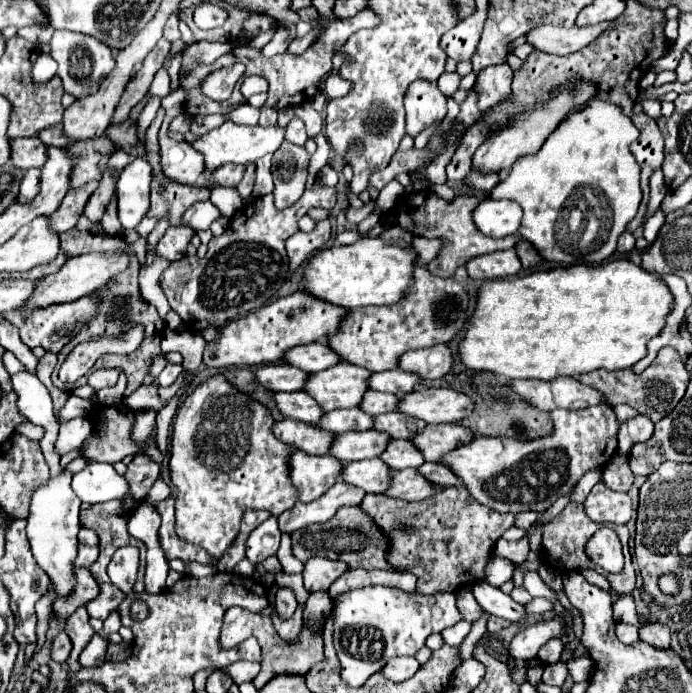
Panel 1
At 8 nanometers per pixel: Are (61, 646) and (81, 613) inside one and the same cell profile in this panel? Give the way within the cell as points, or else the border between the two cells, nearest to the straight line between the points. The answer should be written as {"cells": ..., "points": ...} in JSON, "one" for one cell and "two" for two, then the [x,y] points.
{"cells":"two","points":[[64,632],[66,632],[66,634],[70,637],[70,640],[73,644],[71,654],[67,662]]}

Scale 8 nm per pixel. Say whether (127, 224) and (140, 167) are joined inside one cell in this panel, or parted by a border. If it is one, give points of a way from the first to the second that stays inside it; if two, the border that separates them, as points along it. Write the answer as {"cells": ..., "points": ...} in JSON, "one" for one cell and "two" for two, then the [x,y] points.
{"cells":"one","points":[[133,218]]}

